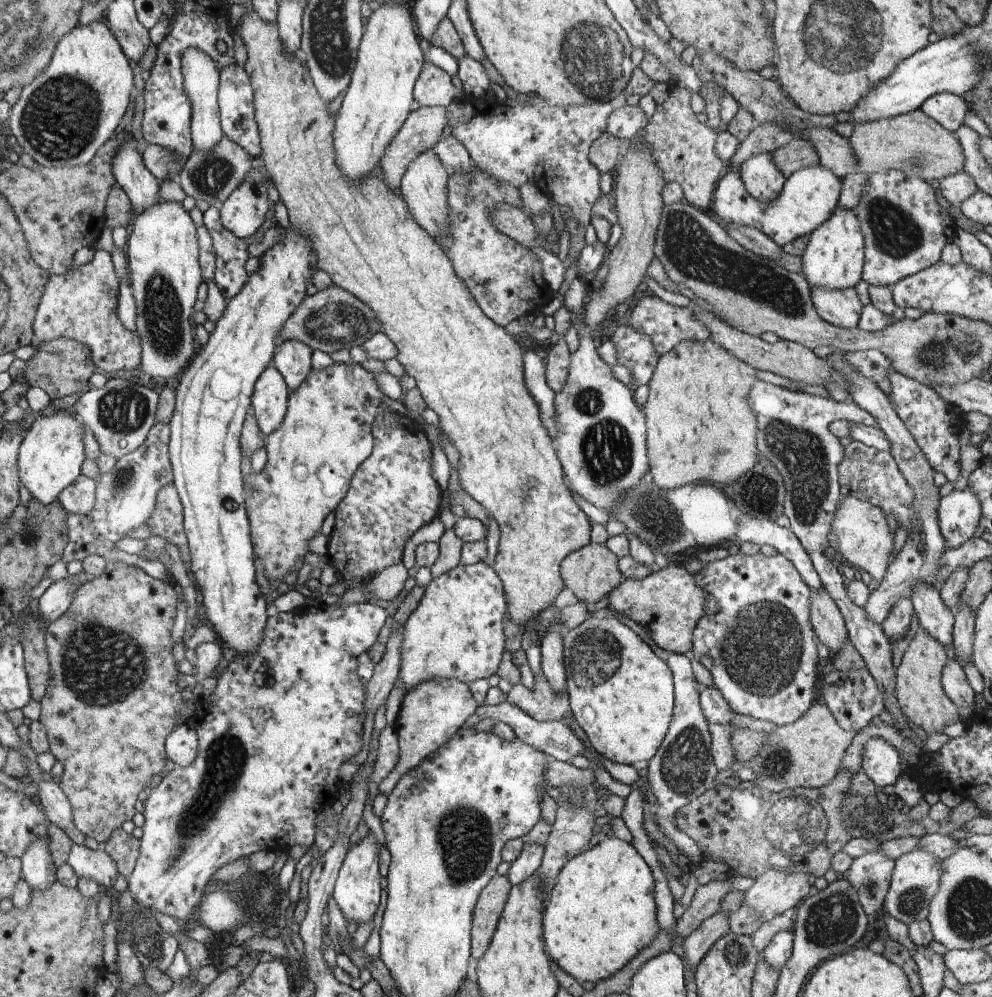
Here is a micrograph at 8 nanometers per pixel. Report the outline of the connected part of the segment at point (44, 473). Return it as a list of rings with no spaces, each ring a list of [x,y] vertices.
[[[58,410],[38,418],[19,447],[19,480],[30,491],[30,495],[42,505],[58,500],[64,488],[71,487],[81,476],[86,458],[83,444],[84,424],[72,410]]]

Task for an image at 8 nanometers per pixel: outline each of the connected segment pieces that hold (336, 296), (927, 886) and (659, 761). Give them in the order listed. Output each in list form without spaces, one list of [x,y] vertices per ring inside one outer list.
[[[332,285],[313,296],[306,296],[303,303],[295,309],[291,319],[284,324],[278,340],[279,342],[298,340],[312,348],[312,351],[330,355],[335,351],[363,346],[379,332],[381,332],[380,320],[376,314],[346,289]]]
[[[920,848],[898,858],[895,861],[890,889],[883,901],[883,913],[888,913],[907,927],[910,927],[910,924],[927,920],[930,902],[939,890],[941,862],[931,853]]]
[[[672,653],[666,664],[670,666],[674,676],[674,718],[662,745],[649,761],[646,780],[652,785],[652,794],[656,797],[652,814],[656,816],[657,826],[664,831],[668,839],[674,841],[676,847],[688,848],[690,838],[677,828],[673,819],[680,808],[700,797],[714,785],[718,770],[709,753],[711,735],[699,704],[699,694],[694,689],[696,680],[691,660],[686,654]]]

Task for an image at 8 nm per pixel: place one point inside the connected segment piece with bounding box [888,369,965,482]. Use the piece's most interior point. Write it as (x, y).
(935, 425)

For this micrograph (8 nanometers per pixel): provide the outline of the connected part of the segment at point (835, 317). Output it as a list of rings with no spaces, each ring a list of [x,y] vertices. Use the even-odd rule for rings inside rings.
[[[812,287],[811,298],[816,313],[826,323],[844,329],[859,327],[863,305],[854,289],[828,291]]]

